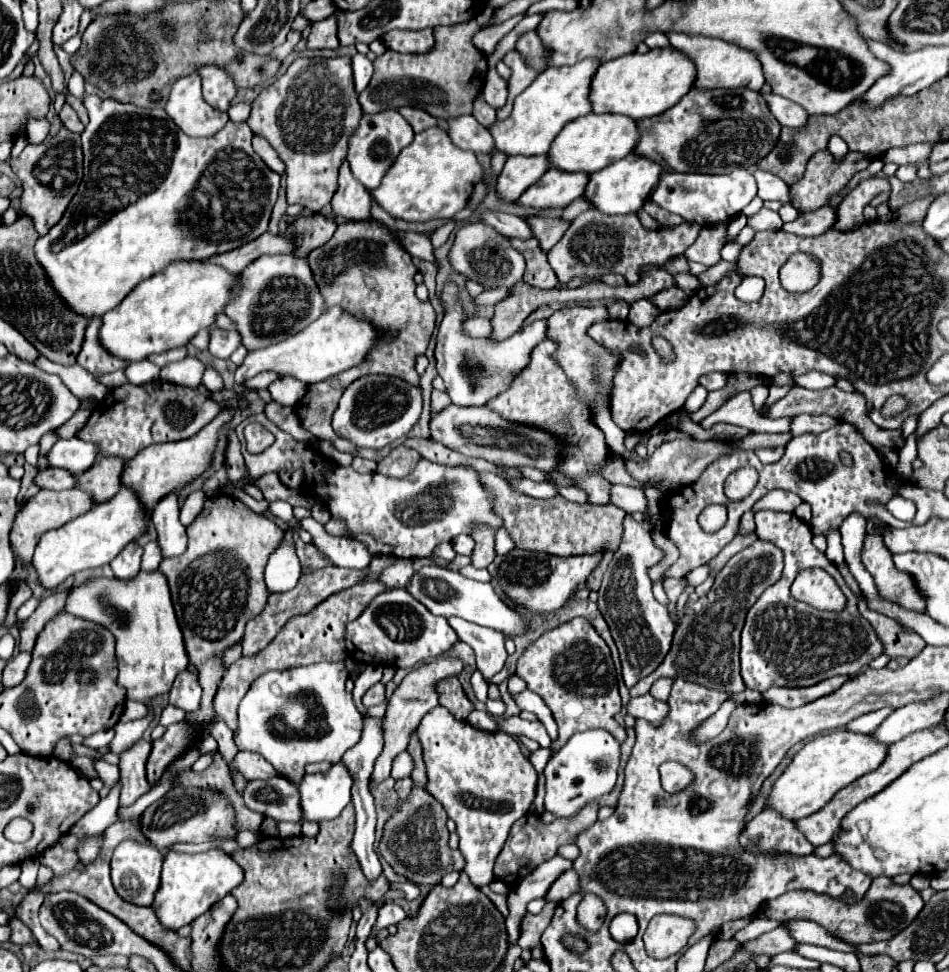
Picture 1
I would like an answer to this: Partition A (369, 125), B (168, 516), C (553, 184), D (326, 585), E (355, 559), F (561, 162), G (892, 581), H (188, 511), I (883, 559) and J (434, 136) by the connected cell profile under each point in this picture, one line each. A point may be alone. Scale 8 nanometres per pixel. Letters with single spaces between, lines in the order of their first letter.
A
B
C
D
E
F
G I
H
J

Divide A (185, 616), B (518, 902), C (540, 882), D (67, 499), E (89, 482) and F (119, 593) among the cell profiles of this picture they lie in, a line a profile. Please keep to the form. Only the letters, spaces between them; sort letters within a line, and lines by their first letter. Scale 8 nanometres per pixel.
A
B C
D
E
F

